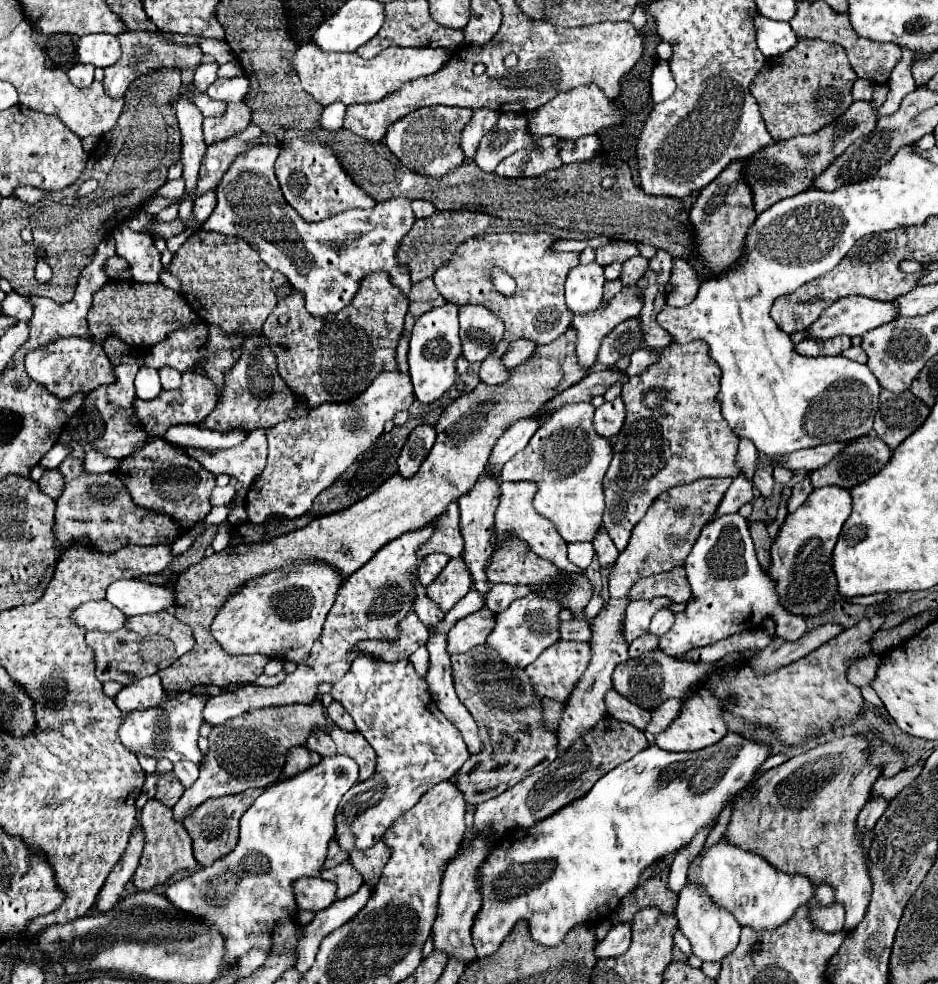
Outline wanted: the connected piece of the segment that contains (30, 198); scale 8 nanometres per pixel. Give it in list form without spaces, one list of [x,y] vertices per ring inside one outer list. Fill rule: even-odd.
[[[18,188],[18,190],[14,190],[14,196],[24,202],[38,202],[40,198],[46,196],[46,192],[38,190],[38,188]]]

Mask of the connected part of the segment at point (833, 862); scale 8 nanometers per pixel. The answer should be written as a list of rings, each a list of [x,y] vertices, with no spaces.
[[[844,736],[832,742],[820,744],[800,756],[786,760],[784,764],[764,772],[758,780],[754,780],[734,802],[732,818],[728,822],[728,830],[724,840],[732,846],[746,848],[748,852],[756,852],[764,856],[774,868],[788,874],[806,874],[812,882],[828,882],[836,892],[836,902],[846,908],[846,924],[844,930],[856,928],[864,918],[870,894],[870,856],[864,846],[864,836],[856,836],[856,816],[864,808],[870,798],[874,782],[880,778],[880,768],[872,768],[868,760],[864,760],[864,740],[860,736]]]

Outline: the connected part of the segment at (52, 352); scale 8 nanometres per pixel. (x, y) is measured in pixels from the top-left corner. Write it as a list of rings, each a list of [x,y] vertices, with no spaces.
[[[76,336],[60,338],[46,348],[38,348],[38,350],[26,354],[24,366],[26,366],[28,376],[32,376],[32,380],[44,384],[58,398],[70,398],[78,390],[90,392],[90,390],[94,390],[102,384],[110,384],[114,380],[112,364],[106,358],[102,346],[92,344],[86,338],[76,338]]]

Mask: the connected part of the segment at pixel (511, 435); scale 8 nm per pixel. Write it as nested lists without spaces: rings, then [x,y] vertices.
[[[536,414],[532,418],[524,418],[524,420],[518,420],[516,424],[512,424],[512,428],[508,428],[504,432],[504,436],[496,442],[486,470],[492,472],[492,474],[500,474],[502,466],[516,452],[520,452],[520,450],[526,448],[526,444],[534,436],[534,432],[540,428],[540,424],[542,424],[542,420],[536,420]]]

